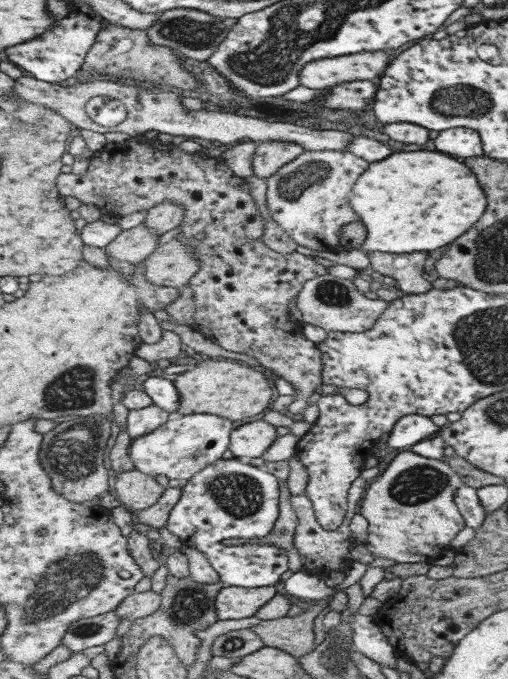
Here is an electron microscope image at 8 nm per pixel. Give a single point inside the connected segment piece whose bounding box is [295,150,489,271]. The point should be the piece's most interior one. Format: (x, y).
(421, 201)

